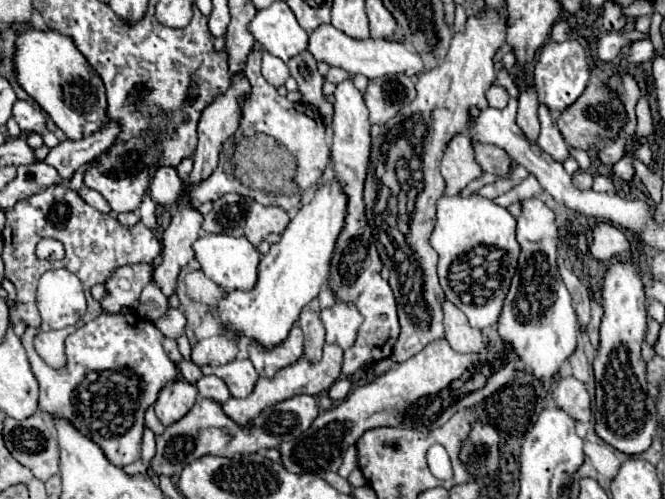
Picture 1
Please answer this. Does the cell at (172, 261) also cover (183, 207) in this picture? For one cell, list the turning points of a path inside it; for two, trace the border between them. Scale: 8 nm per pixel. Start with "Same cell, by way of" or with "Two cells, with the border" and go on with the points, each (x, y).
Same cell, by way of (174, 246), (183, 230)

